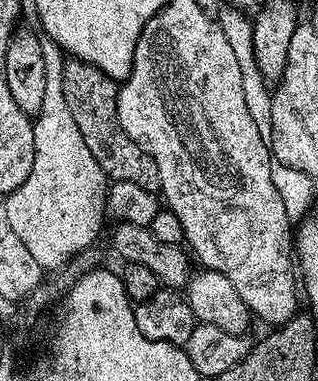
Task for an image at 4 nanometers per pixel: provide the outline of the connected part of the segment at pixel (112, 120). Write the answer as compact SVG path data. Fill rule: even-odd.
M76 59L66 60L63 71L63 96L67 98L67 107L70 109L72 117L75 118L79 132L83 134L83 140L87 142L87 148L91 150L91 155L95 155L95 163L99 163L99 167L110 182L126 181L136 183L137 186L144 189L160 190L159 167L155 167L155 159L151 159L151 155L147 151L143 151L143 147L136 145L132 137L127 135L127 131L123 131L117 114L118 88L118 82L111 80L99 65Z

